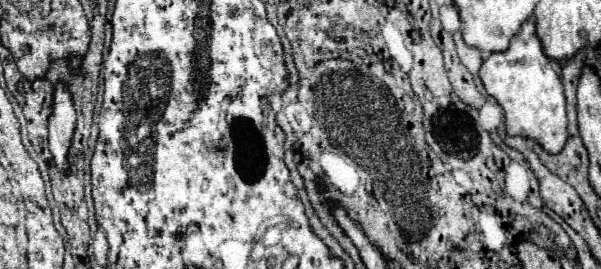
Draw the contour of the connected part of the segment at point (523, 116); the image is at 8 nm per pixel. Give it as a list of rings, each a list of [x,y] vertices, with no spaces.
[[[532,20],[522,22],[522,28],[514,38],[510,40],[510,48],[506,52],[494,52],[488,56],[486,62],[482,62],[480,68],[480,78],[486,88],[486,92],[502,106],[504,116],[506,116],[506,134],[508,136],[522,136],[538,142],[548,154],[558,154],[564,148],[566,142],[566,98],[564,98],[564,88],[562,82],[556,74],[554,64],[544,56],[542,44],[536,36],[536,28]]]

